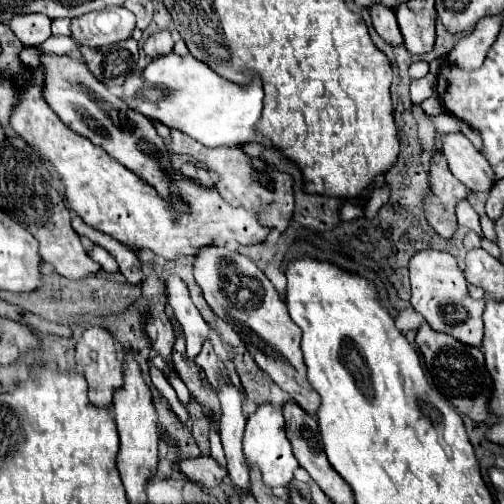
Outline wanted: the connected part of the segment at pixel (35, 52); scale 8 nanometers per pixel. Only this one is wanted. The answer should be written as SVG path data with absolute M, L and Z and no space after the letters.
M25 47L25 49L21 51L19 59L21 59L21 63L37 69L37 67L39 67L39 61L41 61L41 53L43 53L41 47L29 47L29 49Z

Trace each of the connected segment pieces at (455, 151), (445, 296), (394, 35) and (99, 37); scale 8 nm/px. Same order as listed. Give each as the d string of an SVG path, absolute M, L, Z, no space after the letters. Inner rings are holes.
M461 133L441 135L441 153L445 155L451 173L473 191L489 191L493 187L493 171L485 157Z
M425 249L411 257L409 263L411 279L411 305L425 317L425 321L435 329L457 337L469 345L481 345L483 339L483 301L475 301L467 291L467 281L457 265L457 259L447 251Z
M375 1L373 5L369 5L369 13L371 13L371 19L373 19L373 27L375 31L391 45L401 45L403 43L403 37L399 33L399 27L397 27L397 19L395 19L395 11L389 9L387 5Z
M109 7L103 11L91 11L73 19L71 37L79 45L101 47L131 37L135 29L135 15L125 7Z

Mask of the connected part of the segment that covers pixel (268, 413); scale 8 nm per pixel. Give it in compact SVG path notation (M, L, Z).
M265 403L265 405L259 405L253 415L249 415L245 435L243 435L243 455L249 467L261 473L261 479L267 487L275 491L283 491L289 485L299 463L293 455L289 439L285 437L285 419L281 413L281 405Z

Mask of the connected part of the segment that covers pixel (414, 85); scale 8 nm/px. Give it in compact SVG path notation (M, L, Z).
M425 75L421 79L411 79L411 101L421 105L425 99L435 95L435 75Z

